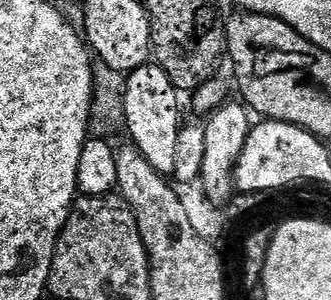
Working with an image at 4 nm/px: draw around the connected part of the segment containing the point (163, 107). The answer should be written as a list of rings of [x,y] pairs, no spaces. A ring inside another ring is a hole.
[[[146,63],[125,78],[125,129],[128,140],[151,163],[156,173],[172,175],[175,171],[175,143],[183,124],[181,109],[177,106],[179,90],[156,63]]]

